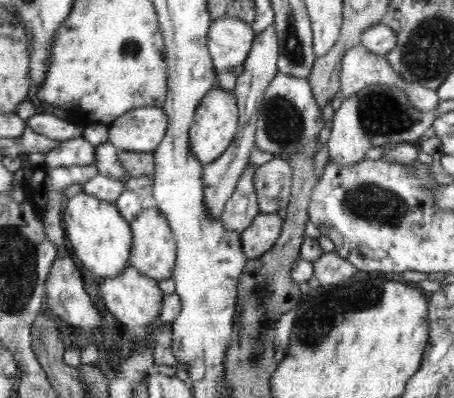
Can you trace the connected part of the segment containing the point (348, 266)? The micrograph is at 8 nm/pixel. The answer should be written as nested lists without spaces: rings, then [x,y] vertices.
[[[336,251],[323,252],[313,263],[314,275],[322,286],[332,286],[354,277],[357,268]]]

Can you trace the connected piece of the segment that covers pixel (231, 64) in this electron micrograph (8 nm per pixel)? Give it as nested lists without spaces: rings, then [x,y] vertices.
[[[222,16],[212,21],[207,47],[215,70],[232,71],[236,66],[244,65],[256,35],[250,24],[231,16]]]

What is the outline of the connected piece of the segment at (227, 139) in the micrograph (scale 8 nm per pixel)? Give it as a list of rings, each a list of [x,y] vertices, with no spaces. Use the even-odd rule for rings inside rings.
[[[216,85],[200,101],[189,128],[190,149],[192,155],[204,165],[210,165],[218,159],[229,144],[234,141],[238,130],[238,105],[236,97]]]

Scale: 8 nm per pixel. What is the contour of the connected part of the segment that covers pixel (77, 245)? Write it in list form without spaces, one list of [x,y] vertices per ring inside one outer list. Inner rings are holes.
[[[84,192],[65,201],[63,224],[73,254],[98,279],[117,278],[128,265],[132,248],[132,230],[115,203],[102,201]]]

